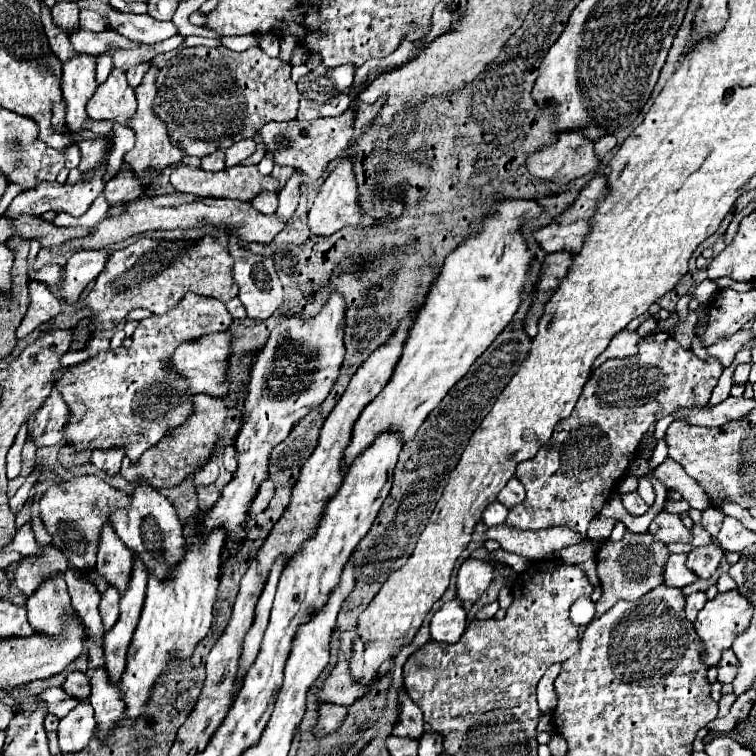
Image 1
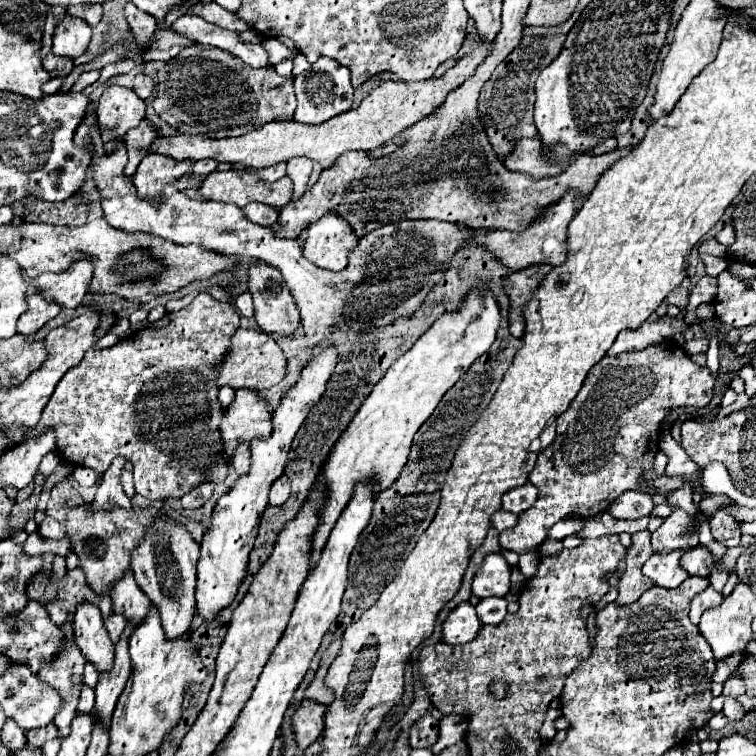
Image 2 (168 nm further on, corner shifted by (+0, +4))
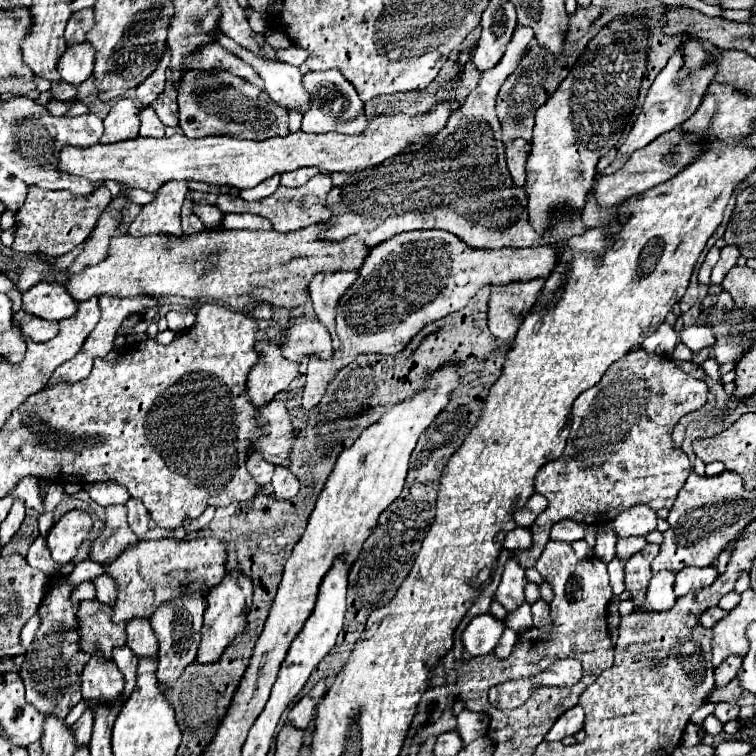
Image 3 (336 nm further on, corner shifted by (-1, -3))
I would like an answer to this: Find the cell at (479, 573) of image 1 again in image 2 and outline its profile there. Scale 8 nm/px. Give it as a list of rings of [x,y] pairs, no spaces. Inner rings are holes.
[[[490,553],[484,557],[472,579],[472,593],[480,599],[484,597],[504,597],[510,589],[510,565],[500,553]]]

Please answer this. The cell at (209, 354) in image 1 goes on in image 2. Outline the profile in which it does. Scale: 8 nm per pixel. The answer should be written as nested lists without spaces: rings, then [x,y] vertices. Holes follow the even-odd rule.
[[[236,329],[234,337],[230,339],[230,353],[224,357],[222,365],[214,367],[218,373],[218,387],[232,387],[232,389],[268,389],[276,385],[286,373],[286,359],[280,347],[268,333],[254,331],[254,329]]]

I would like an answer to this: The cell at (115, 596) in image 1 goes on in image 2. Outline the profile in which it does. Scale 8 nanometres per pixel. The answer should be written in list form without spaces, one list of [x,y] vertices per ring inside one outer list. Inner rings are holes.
[[[110,613],[110,615],[104,619],[104,625],[106,625],[108,633],[110,633],[110,639],[116,643],[118,637],[120,637],[120,633],[122,633],[122,629],[124,629],[124,625],[126,625],[126,617],[122,617],[122,615],[118,615],[118,613]]]

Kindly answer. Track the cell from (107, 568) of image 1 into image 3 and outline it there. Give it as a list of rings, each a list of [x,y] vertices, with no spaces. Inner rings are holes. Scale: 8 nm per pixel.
[[[149,620],[127,622],[127,646],[137,658],[153,658],[157,654],[157,638]]]

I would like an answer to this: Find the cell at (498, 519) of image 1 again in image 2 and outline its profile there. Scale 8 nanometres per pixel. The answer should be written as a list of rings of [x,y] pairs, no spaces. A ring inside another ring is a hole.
[[[498,509],[496,513],[494,513],[494,517],[492,517],[492,525],[498,529],[498,531],[504,531],[504,529],[508,529],[508,527],[514,527],[514,523],[516,523],[516,515],[514,513],[506,513],[504,509]]]

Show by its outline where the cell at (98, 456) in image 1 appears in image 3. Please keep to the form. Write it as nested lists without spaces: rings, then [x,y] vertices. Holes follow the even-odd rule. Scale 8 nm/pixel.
[[[109,506],[107,508],[107,522],[101,536],[93,542],[91,560],[107,564],[119,554],[123,554],[129,546],[135,546],[139,538],[127,524],[127,508],[125,506]]]

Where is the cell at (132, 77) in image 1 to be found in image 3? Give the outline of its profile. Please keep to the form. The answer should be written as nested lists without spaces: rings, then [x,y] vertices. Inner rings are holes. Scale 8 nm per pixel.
[[[161,94],[155,104],[153,104],[159,120],[165,124],[165,126],[179,126],[179,106],[177,106],[177,100],[169,98],[167,94]]]

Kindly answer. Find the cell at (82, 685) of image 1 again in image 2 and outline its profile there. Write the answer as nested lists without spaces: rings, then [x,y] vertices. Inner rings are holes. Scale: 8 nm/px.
[[[82,685],[80,689],[80,701],[78,701],[78,711],[80,713],[92,713],[94,709],[94,689],[88,685]]]

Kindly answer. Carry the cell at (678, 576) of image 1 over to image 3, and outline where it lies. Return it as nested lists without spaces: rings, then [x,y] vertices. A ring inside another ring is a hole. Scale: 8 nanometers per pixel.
[[[655,572],[651,582],[649,582],[649,590],[647,596],[643,600],[643,604],[635,606],[635,610],[641,612],[661,612],[661,610],[671,610],[675,604],[675,592],[673,592],[673,582],[675,582],[675,574],[673,572]]]

